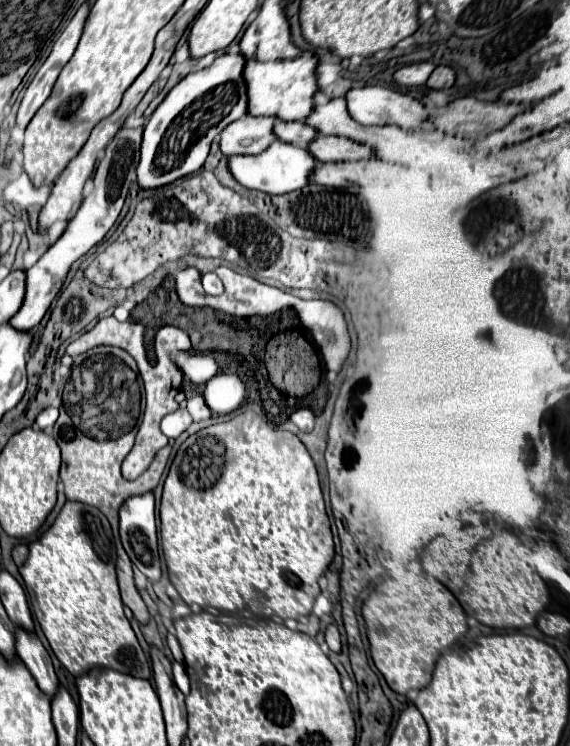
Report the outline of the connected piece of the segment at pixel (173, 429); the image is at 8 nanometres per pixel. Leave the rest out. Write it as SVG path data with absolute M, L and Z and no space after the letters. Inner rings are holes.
M181 405L177 411L173 411L173 413L169 413L169 415L163 417L161 431L163 431L165 437L177 439L189 425L191 425L191 415L185 409L185 405Z

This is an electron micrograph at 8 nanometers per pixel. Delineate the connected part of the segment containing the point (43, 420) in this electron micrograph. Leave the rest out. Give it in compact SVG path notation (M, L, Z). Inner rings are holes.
M47 407L47 409L43 409L43 411L39 413L39 417L37 417L37 425L39 425L41 429L53 427L55 421L57 421L57 417L59 417L59 411L57 411L55 407Z

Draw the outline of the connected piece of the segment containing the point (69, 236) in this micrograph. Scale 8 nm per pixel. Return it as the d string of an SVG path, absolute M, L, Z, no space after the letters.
M123 127L113 137L109 147L105 149L105 157L97 165L97 171L95 171L95 177L93 177L93 191L83 199L77 215L71 219L71 223L67 225L65 233L57 239L57 243L51 245L45 251L45 255L31 269L27 269L27 293L25 293L23 307L9 321L9 325L13 325L15 329L27 331L27 329L33 329L33 327L39 325L39 321L43 319L43 315L51 307L53 299L59 295L71 265L79 257L83 257L91 247L101 243L103 237L107 235L107 231L117 221L117 217L121 213L121 207L125 203L127 191L129 191L131 183L135 181L135 169L137 169L137 163L139 163L141 133L143 133L143 129L133 131L133 129Z

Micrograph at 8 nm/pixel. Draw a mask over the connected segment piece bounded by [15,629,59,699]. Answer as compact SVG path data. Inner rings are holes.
M17 629L17 643L15 645L17 645L19 659L25 663L25 667L33 675L37 687L49 699L53 699L57 695L57 689L59 689L59 679L53 671L51 659L47 655L45 647L41 645L41 641L35 635L31 635L23 629Z

